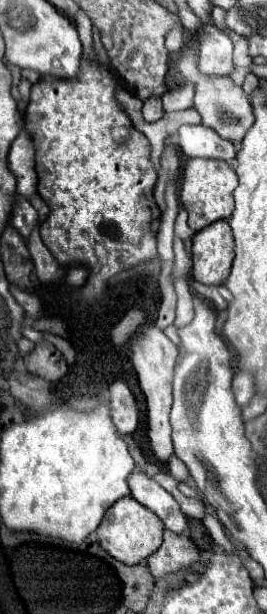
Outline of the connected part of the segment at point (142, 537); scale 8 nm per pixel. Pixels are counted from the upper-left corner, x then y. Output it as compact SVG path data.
M124 497L116 501L106 511L100 527L96 529L100 547L104 547L104 551L112 555L116 561L126 563L126 565L138 565L146 561L152 553L156 553L162 543L162 533L164 533L164 525L160 523L160 519L150 509L134 501L132 497Z

